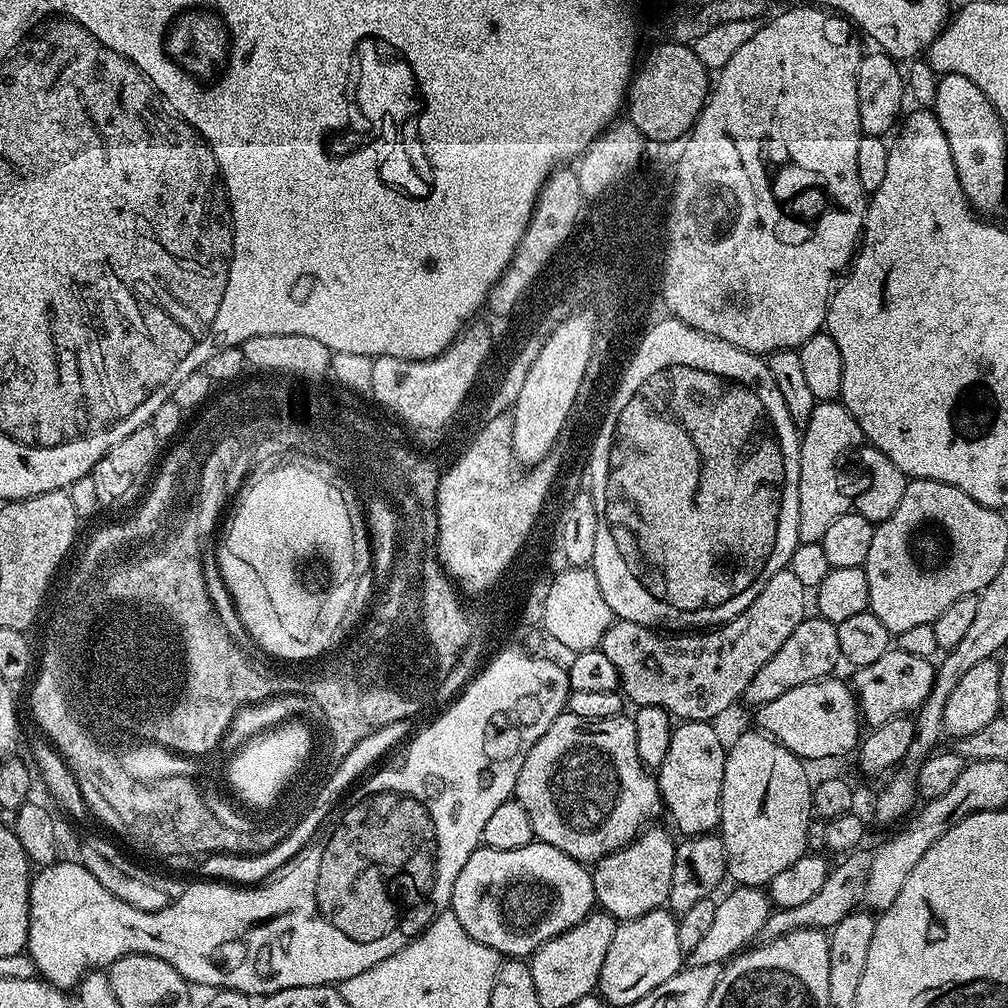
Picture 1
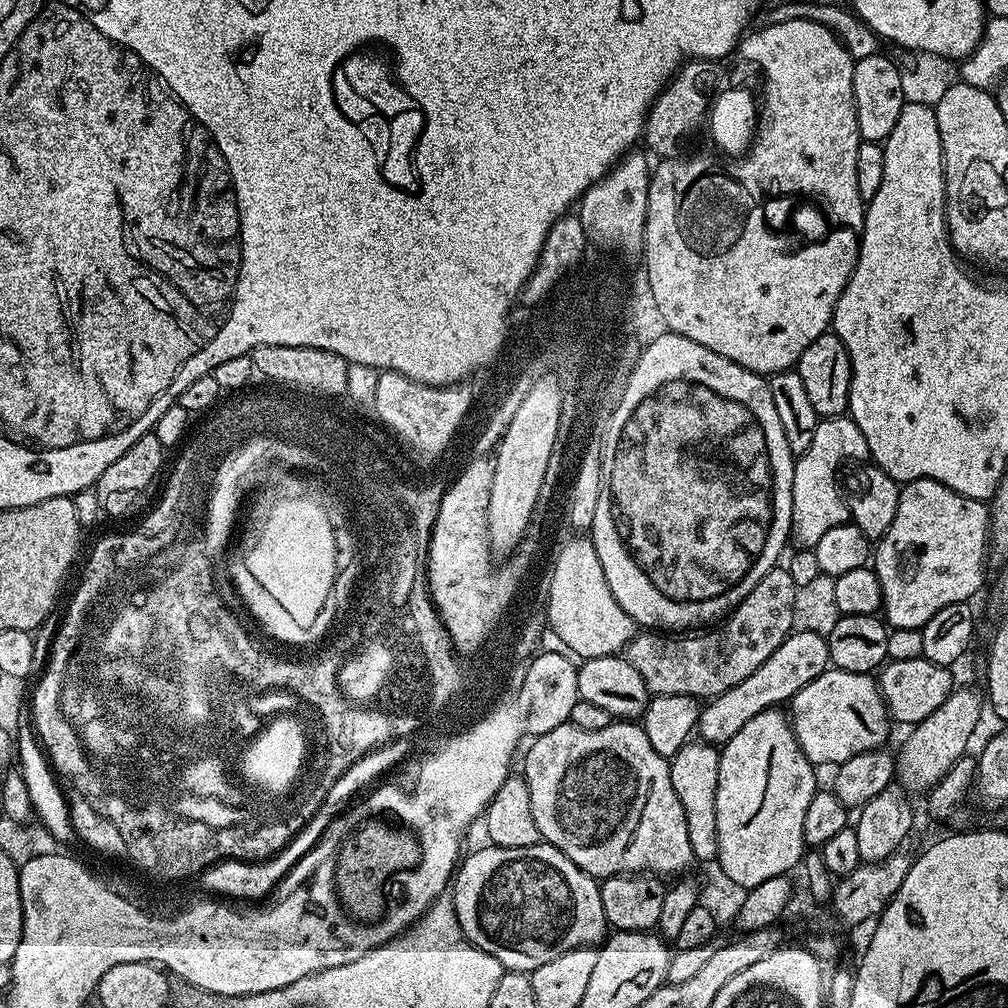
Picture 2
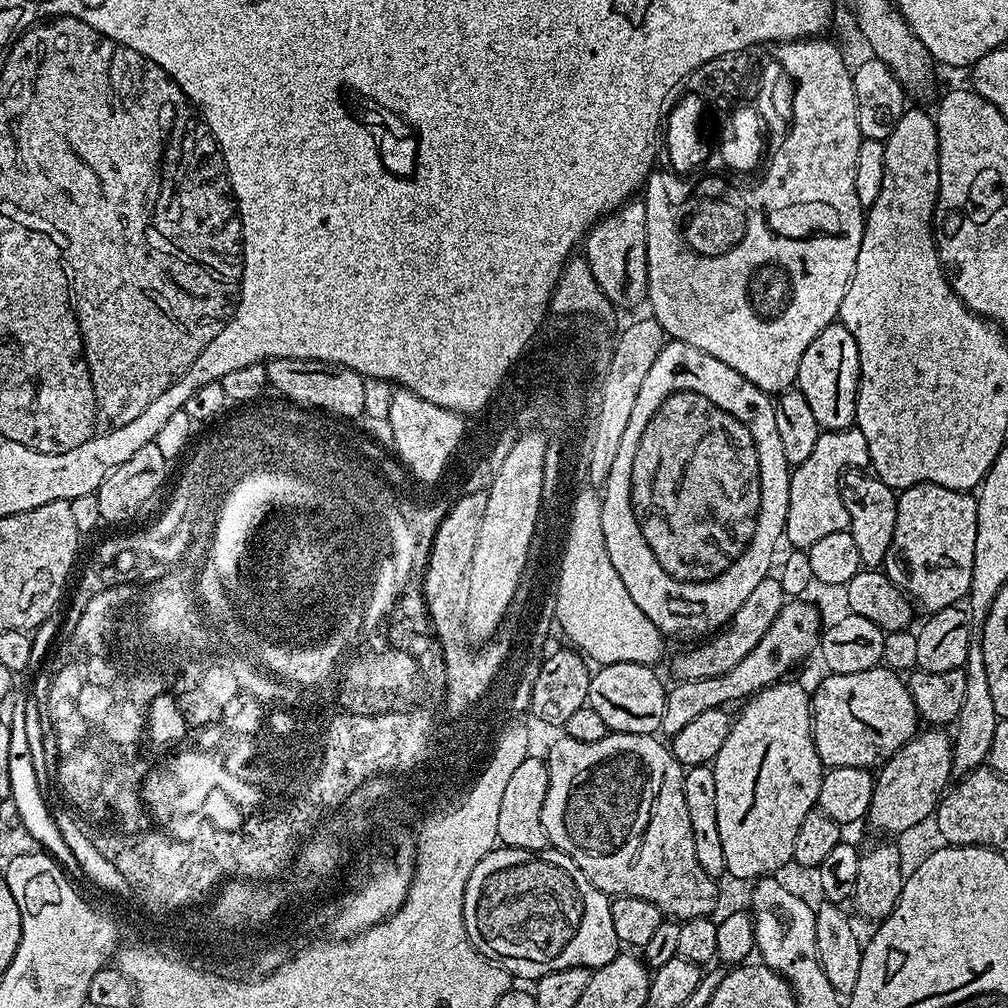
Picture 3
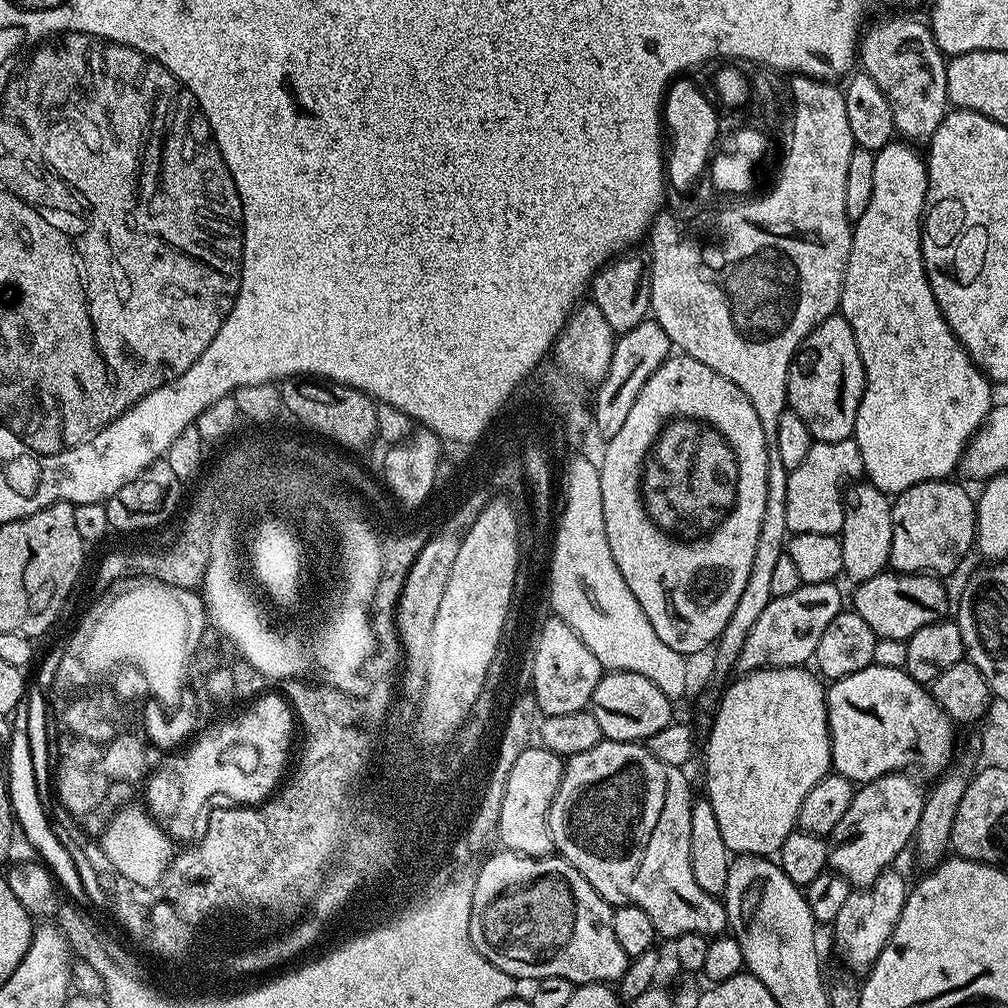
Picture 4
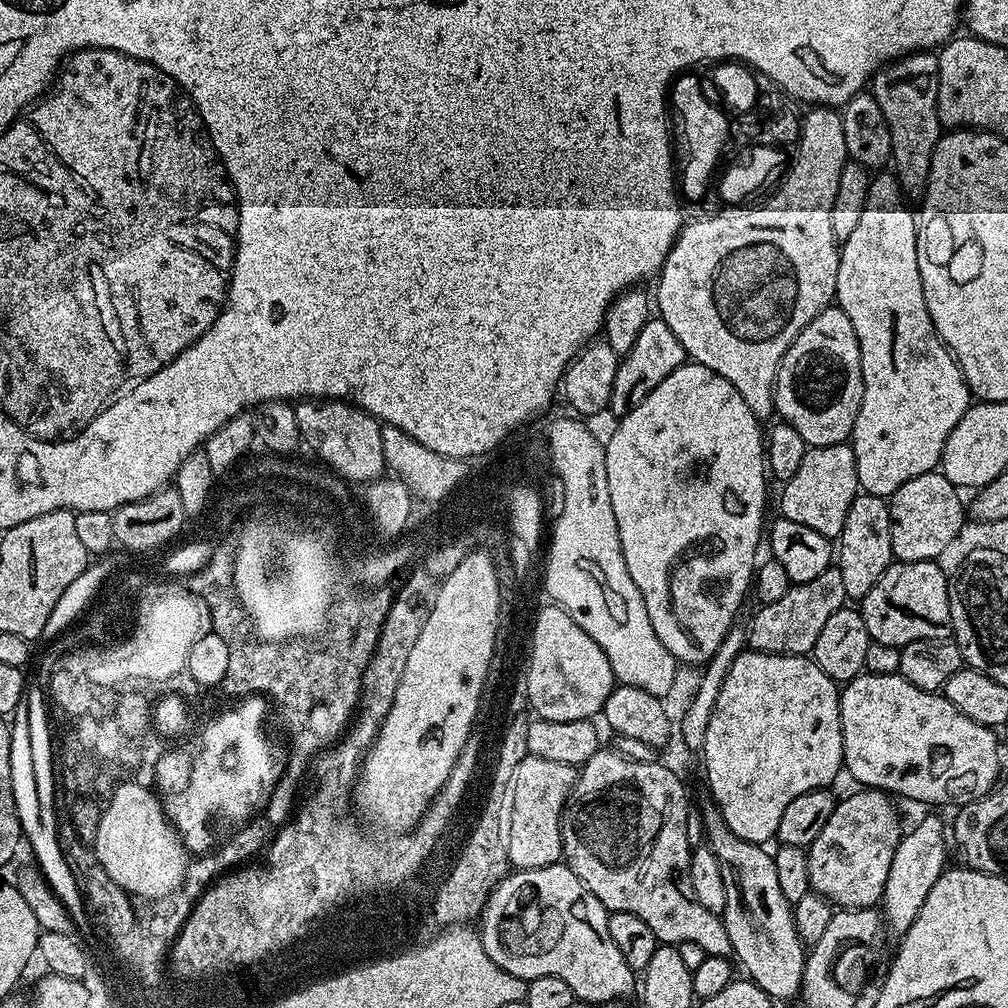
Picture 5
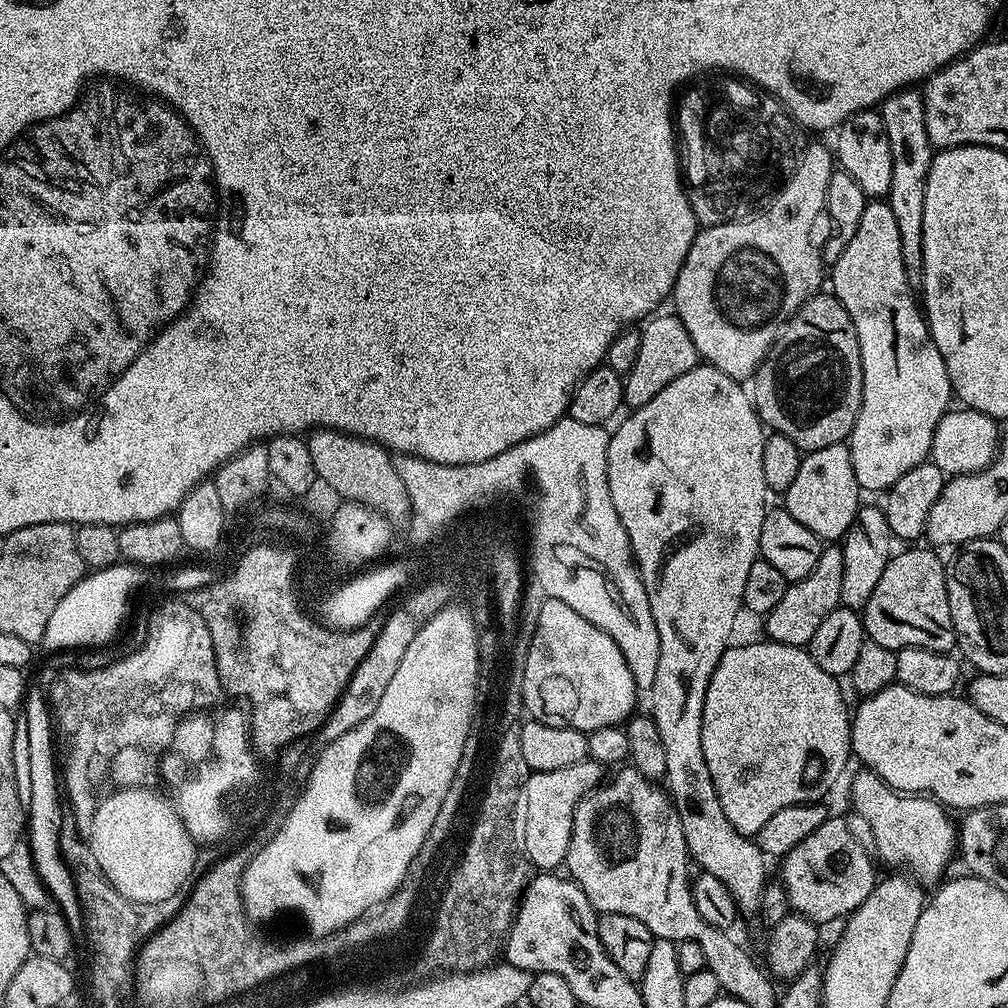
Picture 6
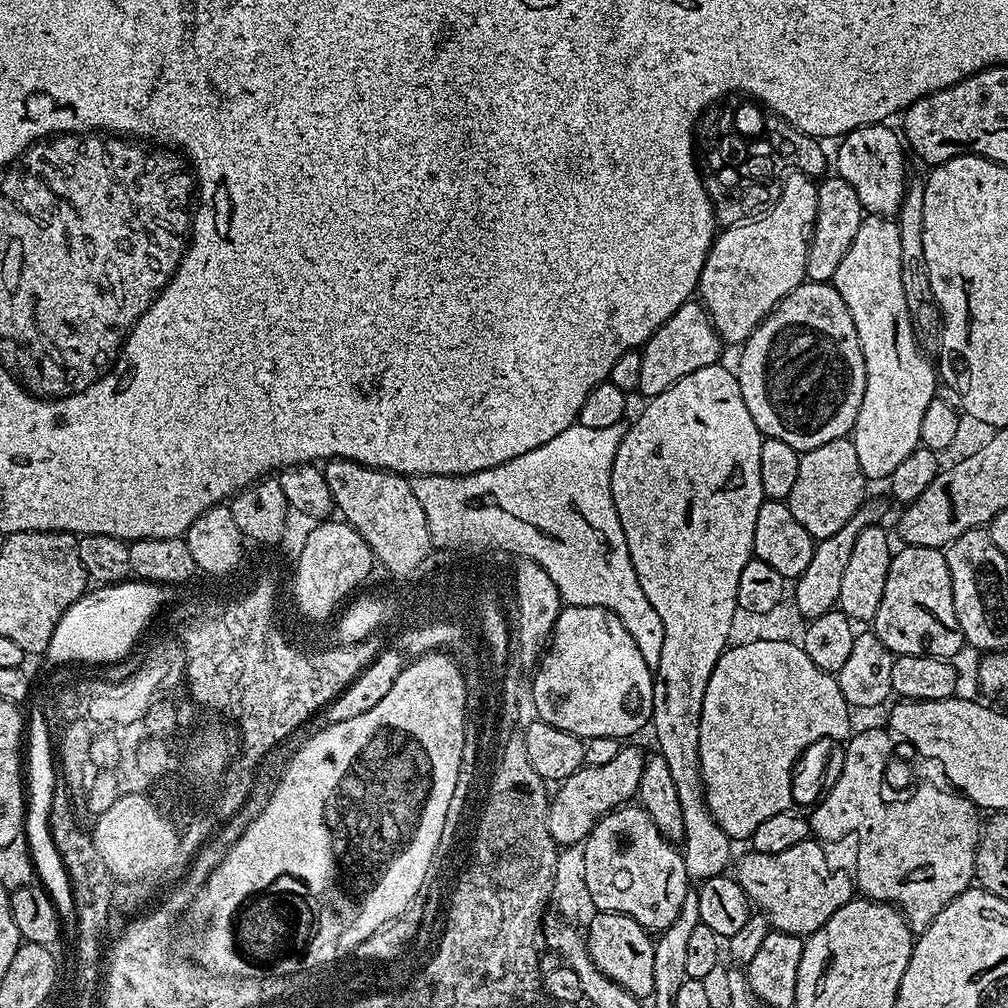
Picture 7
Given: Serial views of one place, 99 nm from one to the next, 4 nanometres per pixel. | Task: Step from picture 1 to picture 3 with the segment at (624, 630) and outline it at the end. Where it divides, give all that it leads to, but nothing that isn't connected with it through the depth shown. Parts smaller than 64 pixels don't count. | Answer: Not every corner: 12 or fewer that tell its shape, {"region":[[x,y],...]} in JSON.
{"region":[[764,576],[711,638],[673,658],[675,679],[726,675],[756,647],[785,603]]}

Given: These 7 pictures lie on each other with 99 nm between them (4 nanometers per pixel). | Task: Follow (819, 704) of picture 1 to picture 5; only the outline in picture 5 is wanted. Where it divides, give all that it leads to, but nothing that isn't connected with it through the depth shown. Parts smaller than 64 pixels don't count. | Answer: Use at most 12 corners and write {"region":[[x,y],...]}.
{"region":[[840,688],[843,771],[963,806],[997,787],[997,733],[940,692]]}

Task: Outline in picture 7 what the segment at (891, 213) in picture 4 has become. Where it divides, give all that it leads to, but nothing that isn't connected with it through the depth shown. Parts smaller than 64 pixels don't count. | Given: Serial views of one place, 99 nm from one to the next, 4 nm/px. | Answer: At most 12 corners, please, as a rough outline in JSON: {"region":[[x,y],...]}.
{"region":[[865,215],[830,281],[862,346],[865,481],[921,447],[938,372],[902,294],[895,219]]}

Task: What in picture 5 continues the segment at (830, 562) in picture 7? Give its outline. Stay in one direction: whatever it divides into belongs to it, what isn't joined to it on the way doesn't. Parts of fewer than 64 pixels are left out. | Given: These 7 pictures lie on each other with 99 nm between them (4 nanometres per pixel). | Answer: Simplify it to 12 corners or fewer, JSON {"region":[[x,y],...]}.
{"region":[[841,570],[792,585],[748,628],[753,651],[811,653],[847,601]]}

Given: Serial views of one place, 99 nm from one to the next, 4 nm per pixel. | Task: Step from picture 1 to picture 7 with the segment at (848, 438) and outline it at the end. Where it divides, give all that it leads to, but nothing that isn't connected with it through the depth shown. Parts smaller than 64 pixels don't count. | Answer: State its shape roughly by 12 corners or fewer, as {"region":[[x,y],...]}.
{"region":[[851,439],[801,455],[786,503],[817,542],[866,499]]}

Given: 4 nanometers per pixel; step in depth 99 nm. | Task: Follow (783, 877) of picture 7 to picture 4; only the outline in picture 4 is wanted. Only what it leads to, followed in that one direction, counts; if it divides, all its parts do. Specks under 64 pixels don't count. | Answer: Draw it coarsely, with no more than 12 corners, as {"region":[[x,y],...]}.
{"region":[[907,771],[859,785],[828,868],[870,887],[913,843],[926,788]]}

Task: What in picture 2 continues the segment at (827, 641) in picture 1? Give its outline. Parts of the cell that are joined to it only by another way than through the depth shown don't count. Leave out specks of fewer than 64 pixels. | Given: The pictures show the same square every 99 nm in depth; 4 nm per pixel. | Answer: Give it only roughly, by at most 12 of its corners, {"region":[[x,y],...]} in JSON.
{"region":[[793,631],[701,707],[699,739],[727,744],[827,672],[827,639]]}

